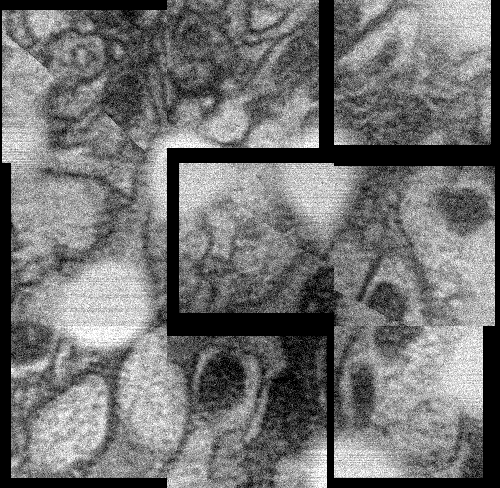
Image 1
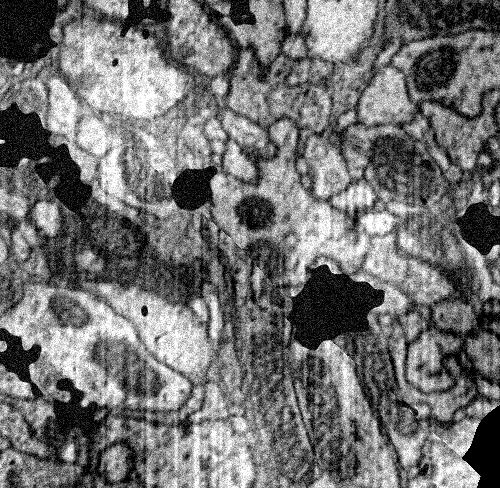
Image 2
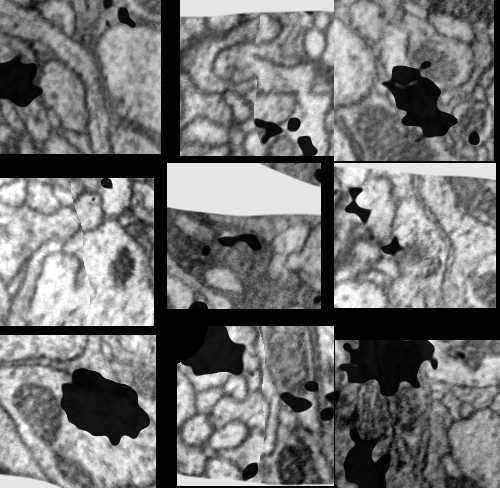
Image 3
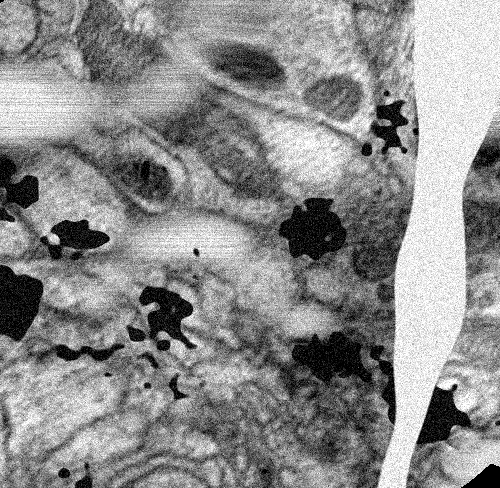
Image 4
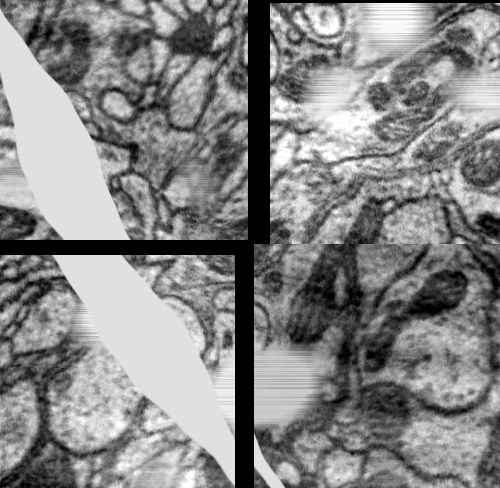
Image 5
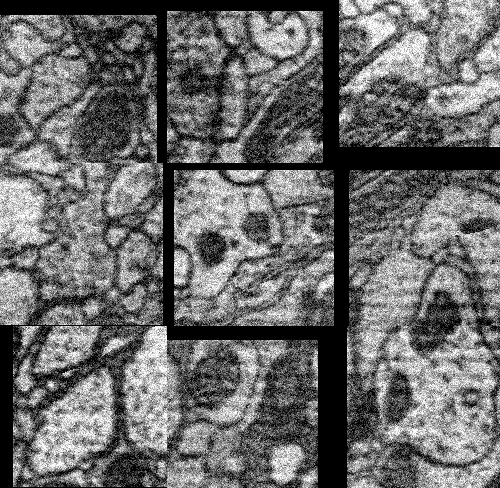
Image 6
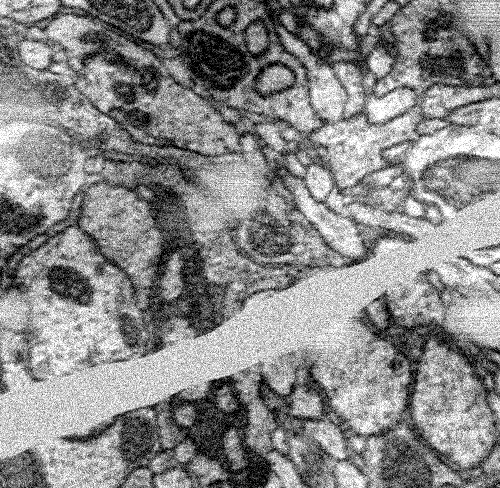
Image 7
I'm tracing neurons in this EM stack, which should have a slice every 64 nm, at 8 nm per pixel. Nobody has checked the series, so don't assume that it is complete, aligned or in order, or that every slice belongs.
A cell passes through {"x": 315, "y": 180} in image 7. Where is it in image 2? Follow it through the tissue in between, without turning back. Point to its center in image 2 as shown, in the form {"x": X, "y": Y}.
{"x": 252, "y": 140}

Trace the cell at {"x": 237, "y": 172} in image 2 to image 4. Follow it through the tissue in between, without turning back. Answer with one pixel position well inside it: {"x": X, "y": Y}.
{"x": 217, "y": 295}

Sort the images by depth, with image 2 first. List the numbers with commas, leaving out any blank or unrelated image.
2, 6, 1, 4, 3, 5, 7

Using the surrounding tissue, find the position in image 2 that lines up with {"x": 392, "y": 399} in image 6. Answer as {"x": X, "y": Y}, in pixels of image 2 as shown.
{"x": 74, "y": 308}

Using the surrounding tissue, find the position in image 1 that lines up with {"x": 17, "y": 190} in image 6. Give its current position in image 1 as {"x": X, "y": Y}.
{"x": 68, "y": 194}

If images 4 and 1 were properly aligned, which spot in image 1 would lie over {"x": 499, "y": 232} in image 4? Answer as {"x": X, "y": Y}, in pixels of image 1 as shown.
{"x": 404, "y": 110}

